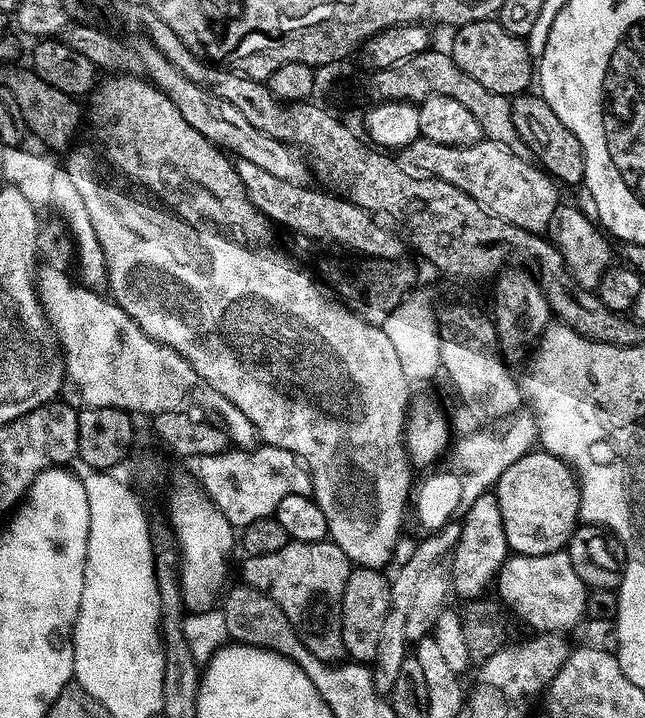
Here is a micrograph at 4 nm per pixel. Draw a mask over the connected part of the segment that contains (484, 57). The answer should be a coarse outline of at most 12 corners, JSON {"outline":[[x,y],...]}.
{"outline":[[499,19],[455,29],[450,55],[486,90],[515,98],[534,57]]}

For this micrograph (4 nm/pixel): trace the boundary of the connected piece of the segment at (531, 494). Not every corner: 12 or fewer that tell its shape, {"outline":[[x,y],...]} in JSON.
{"outline":[[530,451],[498,478],[506,542],[561,551],[580,520],[572,465]]}

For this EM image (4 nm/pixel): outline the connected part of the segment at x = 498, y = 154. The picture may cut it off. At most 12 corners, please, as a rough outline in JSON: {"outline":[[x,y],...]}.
{"outline":[[421,138],[401,166],[470,194],[533,234],[557,181],[507,143]]}

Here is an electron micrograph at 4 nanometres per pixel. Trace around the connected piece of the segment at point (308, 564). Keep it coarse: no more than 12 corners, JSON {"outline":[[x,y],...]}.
{"outline":[[328,540],[248,556],[243,583],[319,660],[345,659],[350,561]]}

